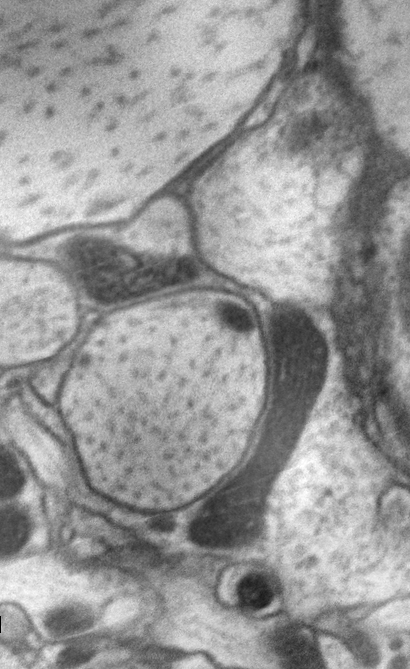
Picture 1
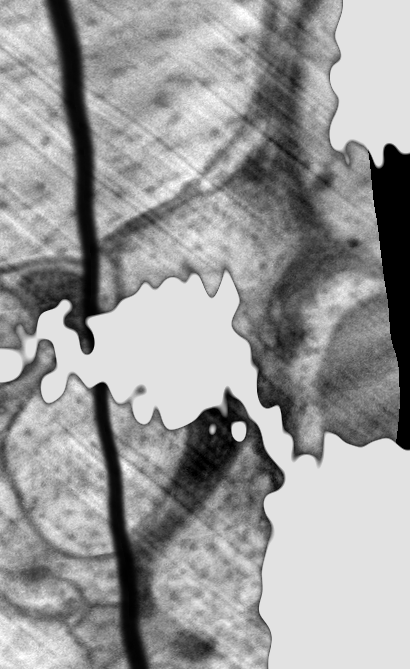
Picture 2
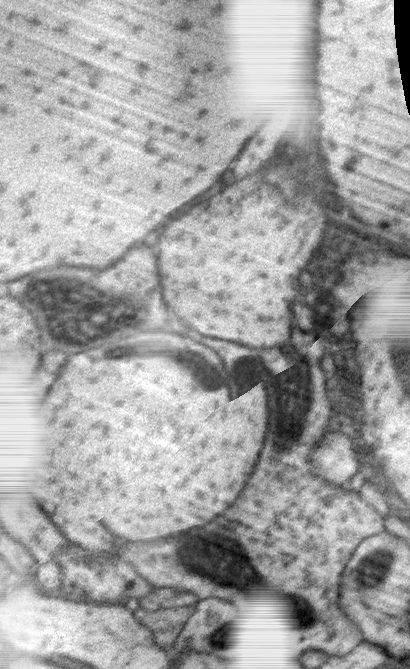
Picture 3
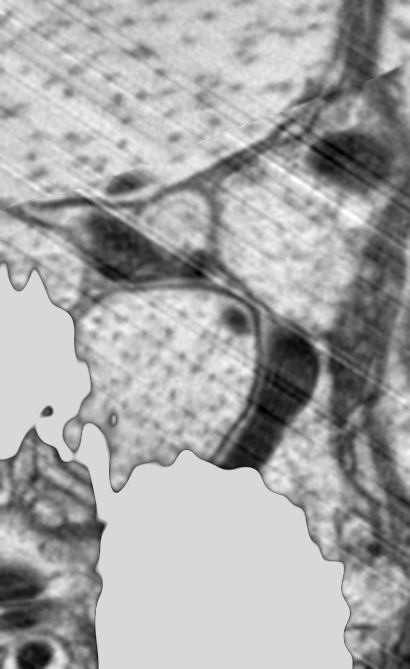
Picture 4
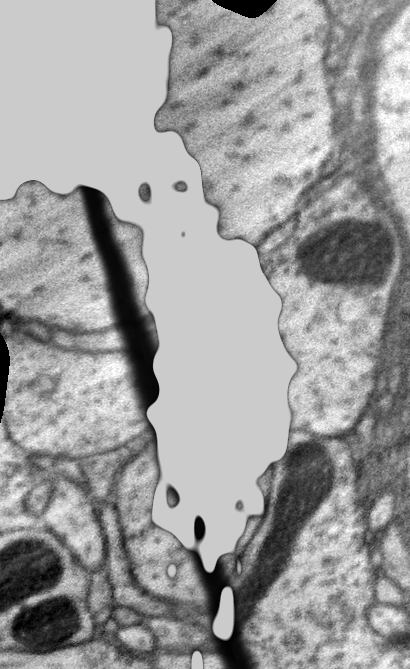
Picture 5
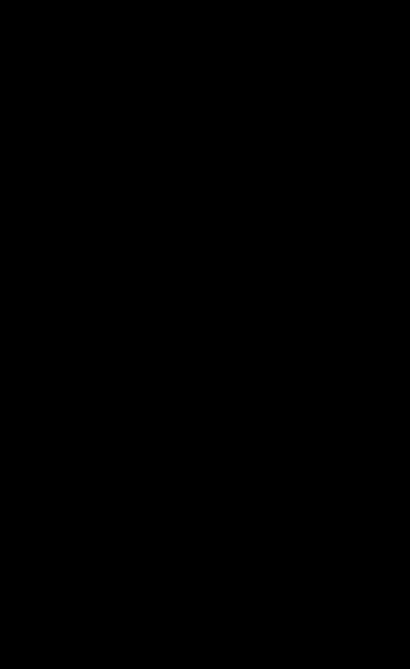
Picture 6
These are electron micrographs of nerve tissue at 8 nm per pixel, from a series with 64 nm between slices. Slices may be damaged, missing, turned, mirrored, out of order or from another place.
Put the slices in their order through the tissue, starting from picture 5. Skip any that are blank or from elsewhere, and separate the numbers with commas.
5, 4, 1, 2, 3

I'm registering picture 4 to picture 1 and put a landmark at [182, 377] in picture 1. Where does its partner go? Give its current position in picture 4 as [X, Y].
[170, 369]

